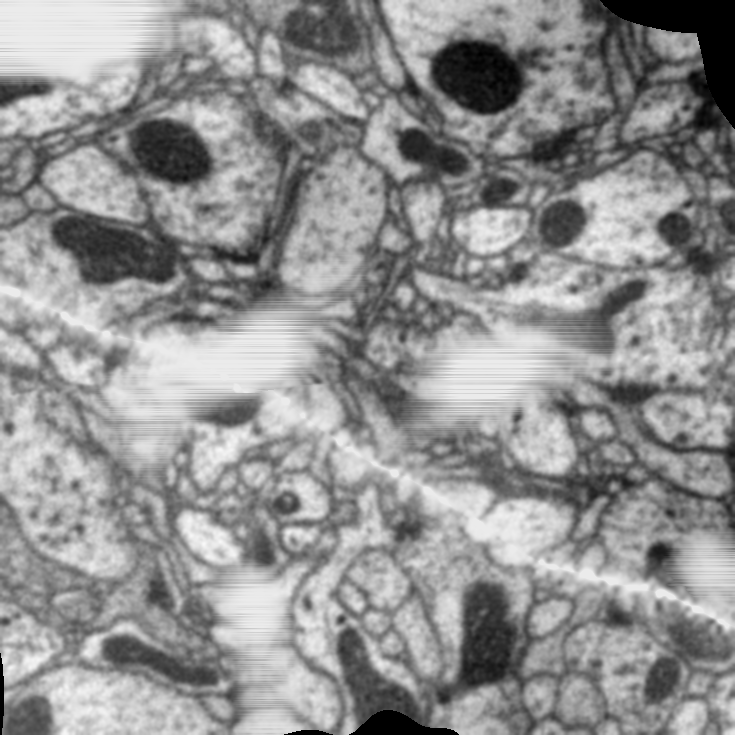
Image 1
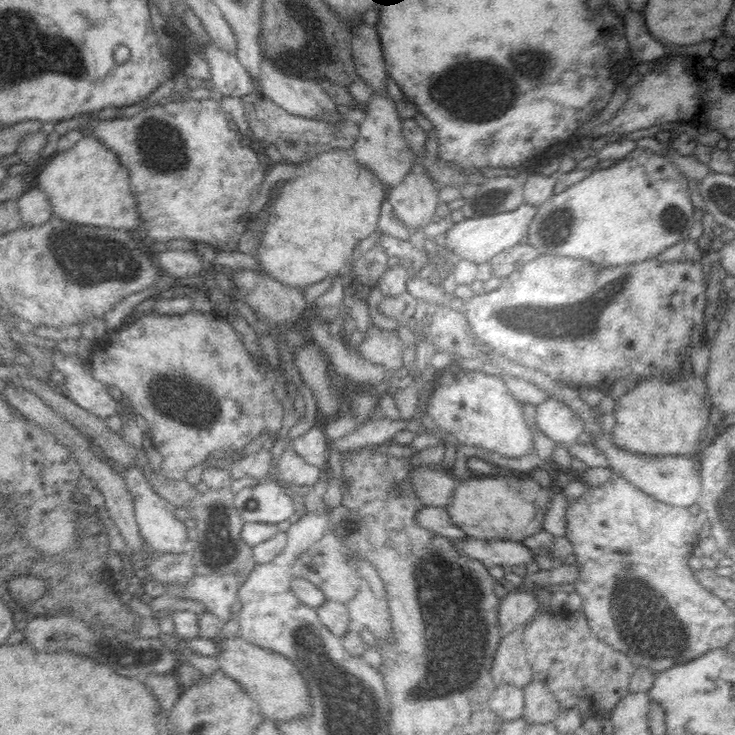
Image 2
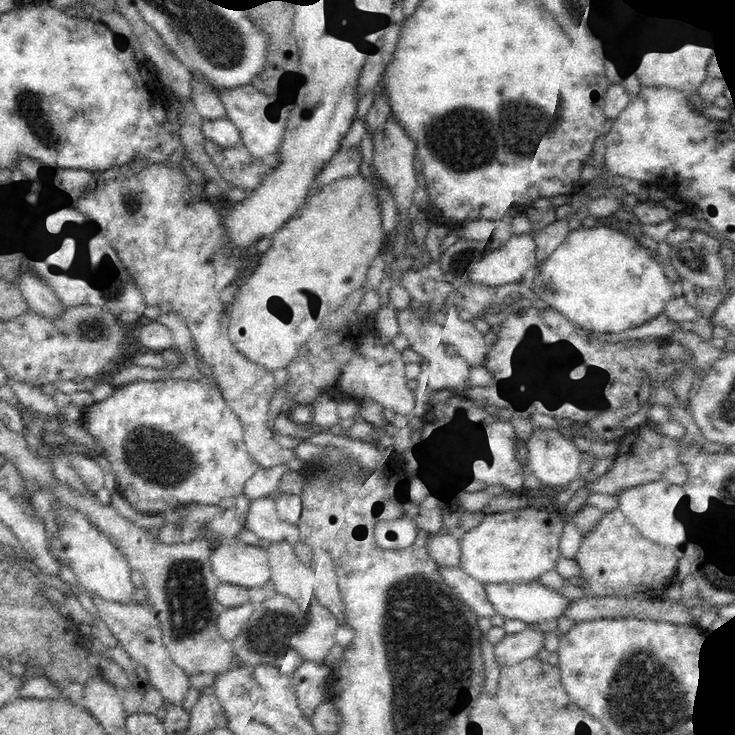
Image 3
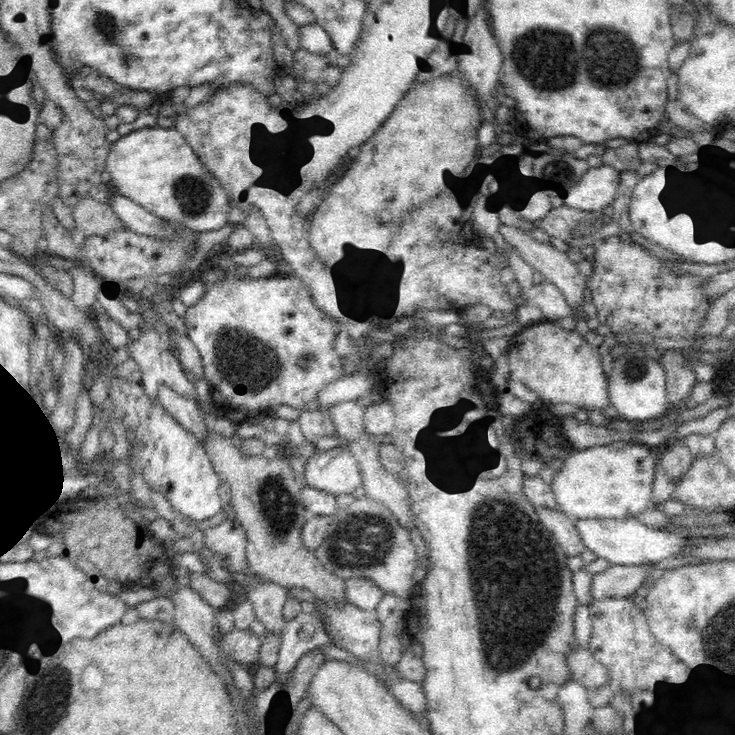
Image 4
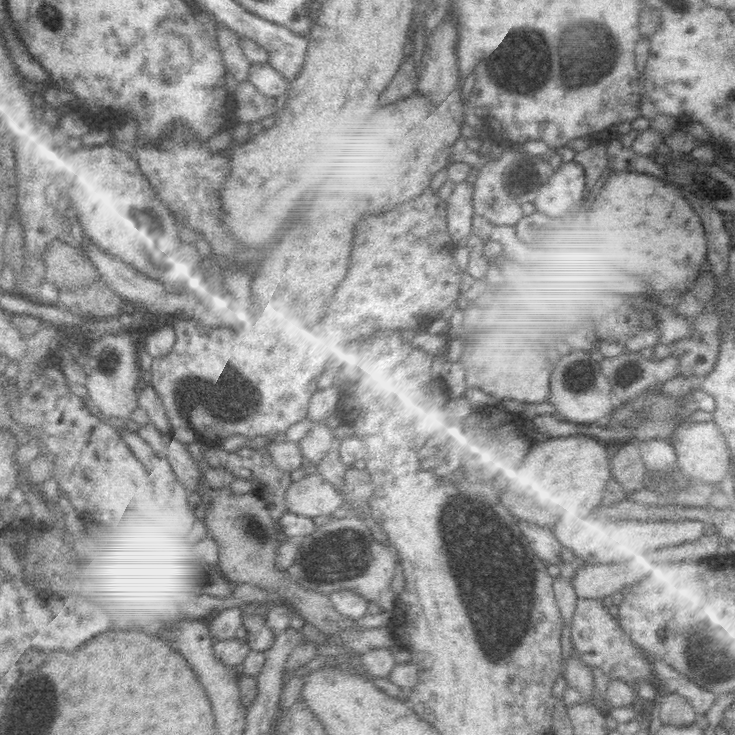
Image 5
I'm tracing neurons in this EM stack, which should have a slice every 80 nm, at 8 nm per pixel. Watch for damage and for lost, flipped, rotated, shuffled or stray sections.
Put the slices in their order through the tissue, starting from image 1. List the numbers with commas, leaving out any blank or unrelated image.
1, 2, 3, 4, 5

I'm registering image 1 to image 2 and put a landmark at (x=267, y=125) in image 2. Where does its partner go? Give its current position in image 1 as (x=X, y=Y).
(x=286, y=109)

